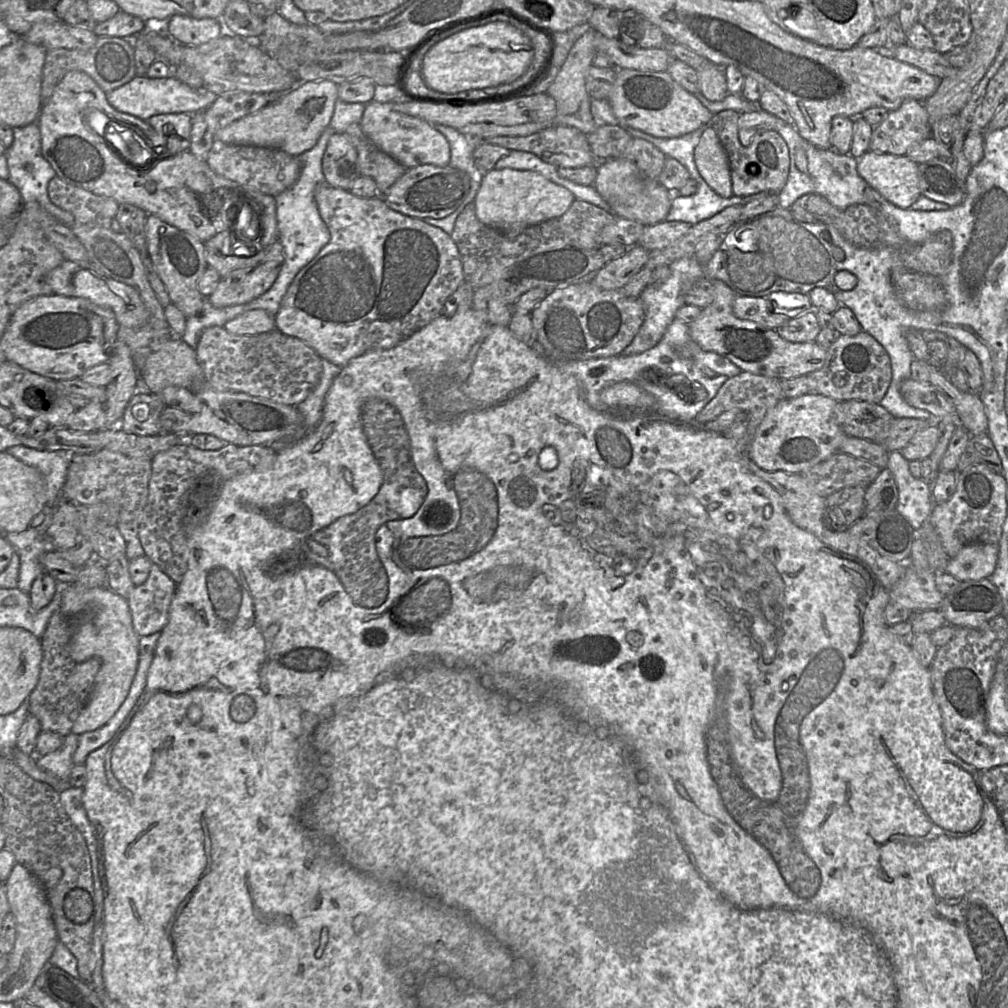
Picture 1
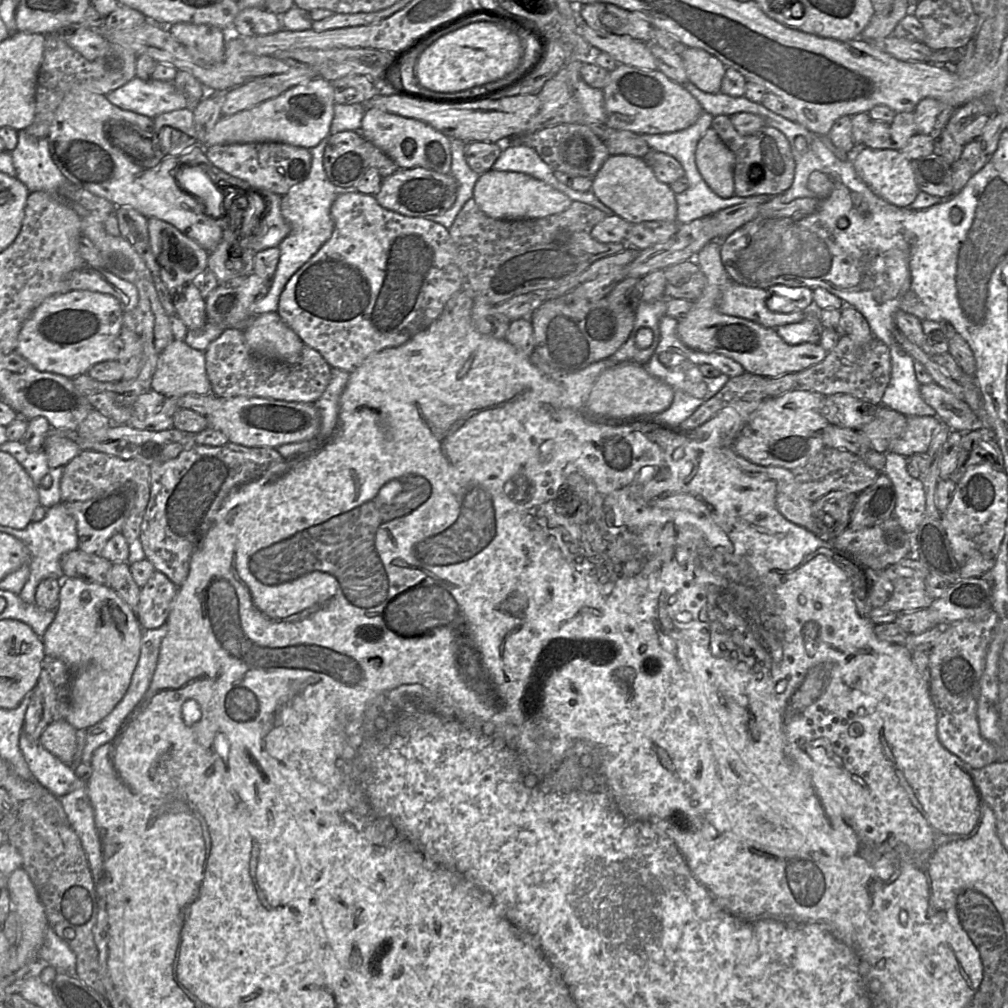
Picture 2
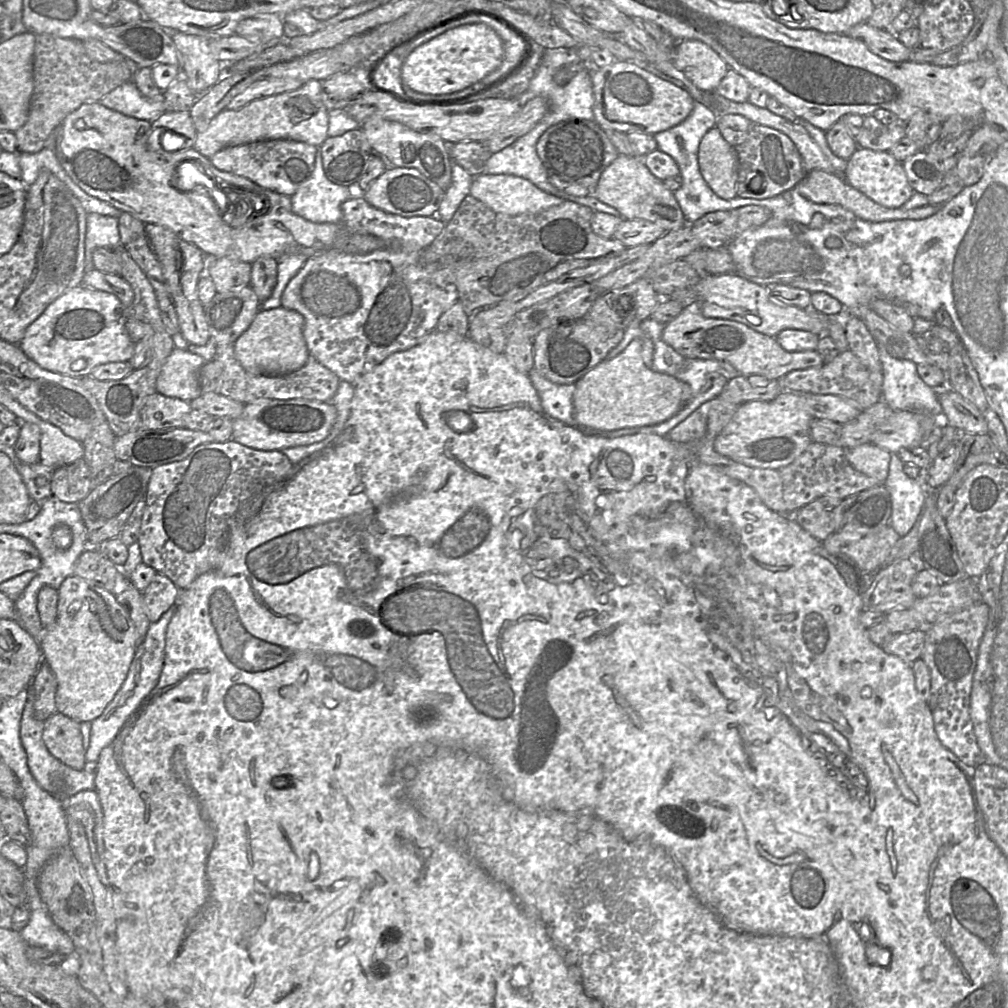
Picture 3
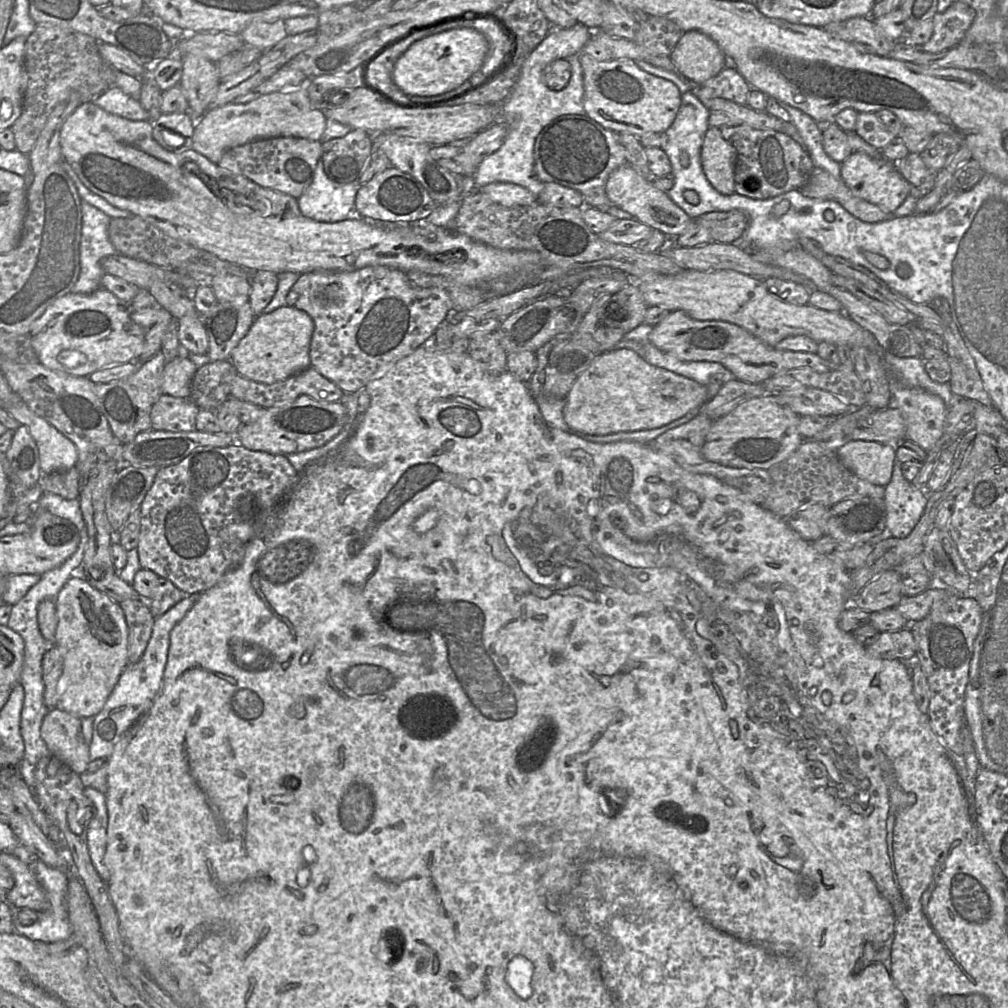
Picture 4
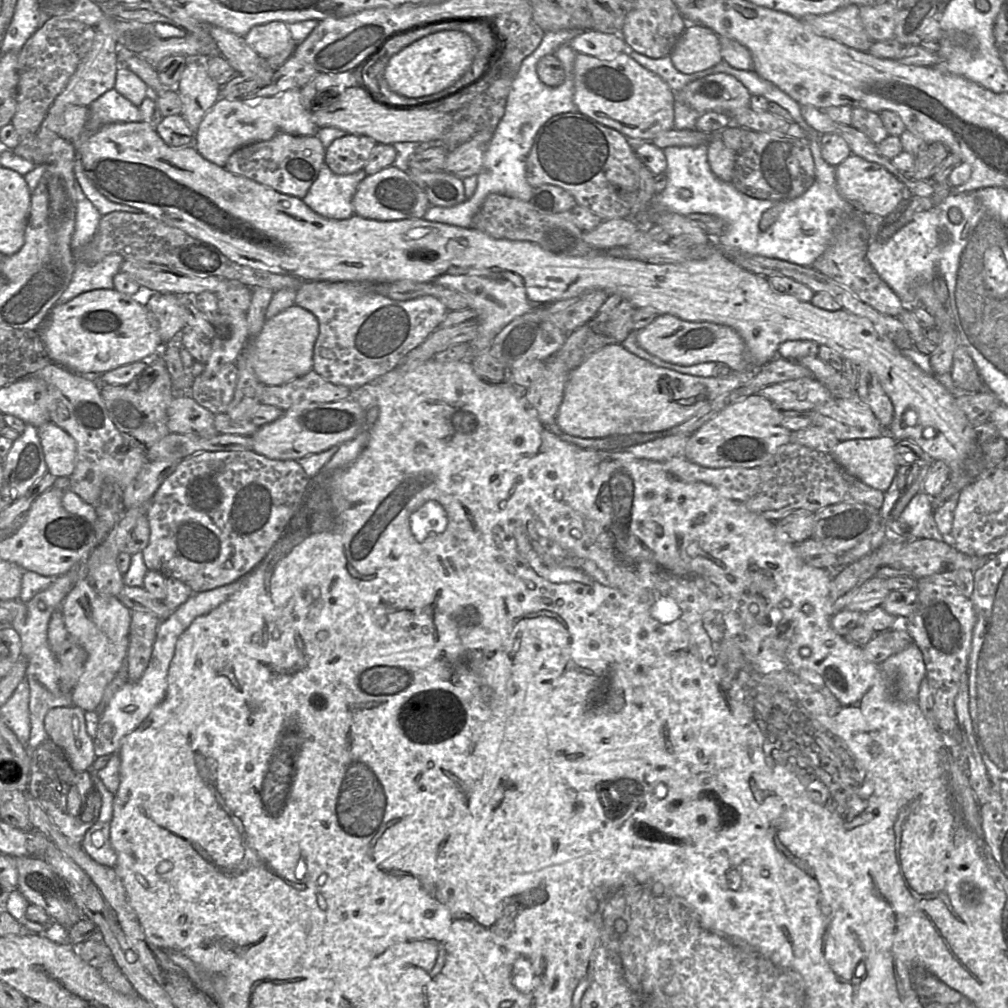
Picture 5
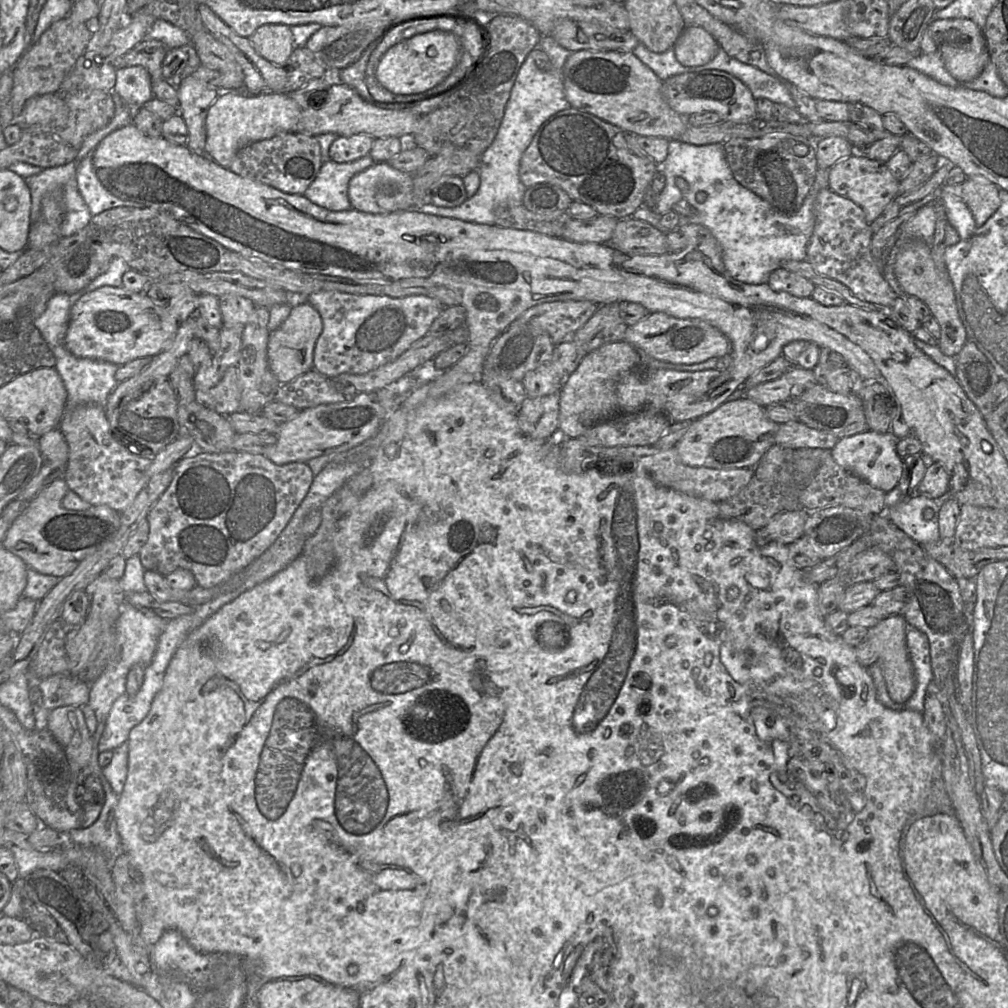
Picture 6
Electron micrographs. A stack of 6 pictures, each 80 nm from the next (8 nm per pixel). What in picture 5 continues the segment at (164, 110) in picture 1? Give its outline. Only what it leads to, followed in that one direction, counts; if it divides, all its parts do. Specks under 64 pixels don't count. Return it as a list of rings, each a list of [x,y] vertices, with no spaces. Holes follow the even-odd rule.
[[[114,88],[90,105],[87,130],[97,130],[105,124],[142,122],[139,107],[119,94]]]

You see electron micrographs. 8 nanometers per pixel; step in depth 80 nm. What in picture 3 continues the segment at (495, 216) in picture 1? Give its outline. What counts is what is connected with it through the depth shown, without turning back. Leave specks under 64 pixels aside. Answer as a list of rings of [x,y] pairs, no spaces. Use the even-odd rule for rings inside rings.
[[[504,174],[475,176],[470,188],[470,194],[493,211],[511,216],[541,212],[564,201],[561,197],[540,190],[527,179]]]

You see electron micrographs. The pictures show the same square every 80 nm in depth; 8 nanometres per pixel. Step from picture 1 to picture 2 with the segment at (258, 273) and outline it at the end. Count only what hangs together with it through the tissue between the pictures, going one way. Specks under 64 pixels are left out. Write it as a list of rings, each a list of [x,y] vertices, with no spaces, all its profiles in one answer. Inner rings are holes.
[[[251,273],[219,284],[206,298],[207,321],[223,329],[234,328],[244,331],[256,316],[253,315],[253,306],[266,296],[270,283],[271,280],[264,280],[255,273]]]

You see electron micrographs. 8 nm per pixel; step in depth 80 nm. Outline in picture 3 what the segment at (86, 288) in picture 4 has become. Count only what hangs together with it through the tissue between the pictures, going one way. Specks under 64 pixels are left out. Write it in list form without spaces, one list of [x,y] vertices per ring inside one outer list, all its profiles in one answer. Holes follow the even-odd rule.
[[[87,213],[85,235],[85,272],[95,269],[93,252],[103,247],[114,249],[120,245],[118,219],[98,213]]]

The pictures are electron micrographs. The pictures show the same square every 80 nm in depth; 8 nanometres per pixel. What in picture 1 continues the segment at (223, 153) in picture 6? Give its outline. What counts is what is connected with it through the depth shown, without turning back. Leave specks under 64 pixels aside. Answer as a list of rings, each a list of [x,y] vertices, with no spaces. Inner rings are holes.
[[[330,80],[299,82],[259,111],[218,129],[215,140],[227,144],[259,146],[298,156],[311,149],[329,126],[338,99],[338,84]]]

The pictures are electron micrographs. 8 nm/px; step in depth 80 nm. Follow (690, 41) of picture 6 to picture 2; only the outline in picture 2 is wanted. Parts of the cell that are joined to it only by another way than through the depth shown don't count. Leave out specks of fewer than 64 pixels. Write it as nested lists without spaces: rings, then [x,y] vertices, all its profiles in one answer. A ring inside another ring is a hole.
[[[686,48],[680,55],[688,80],[706,93],[718,93],[726,66],[715,56],[699,48]]]

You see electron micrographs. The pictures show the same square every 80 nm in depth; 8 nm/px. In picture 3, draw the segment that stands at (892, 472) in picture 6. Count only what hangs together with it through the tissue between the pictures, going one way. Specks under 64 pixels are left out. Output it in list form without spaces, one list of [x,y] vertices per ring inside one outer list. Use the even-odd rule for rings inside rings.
[[[872,443],[846,449],[849,463],[859,472],[885,483],[891,460],[891,453]]]

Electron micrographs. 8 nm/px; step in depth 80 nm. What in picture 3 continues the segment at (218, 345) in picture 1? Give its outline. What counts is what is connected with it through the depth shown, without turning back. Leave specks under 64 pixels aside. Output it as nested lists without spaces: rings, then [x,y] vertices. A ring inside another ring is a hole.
[[[234,344],[216,347],[214,359],[223,364],[223,372],[218,380],[217,392],[242,404],[255,403],[263,399],[289,400],[302,398],[330,402],[334,397],[339,378],[331,370],[309,356],[307,362],[298,370],[284,375],[253,375],[248,373],[238,362],[234,353]]]

